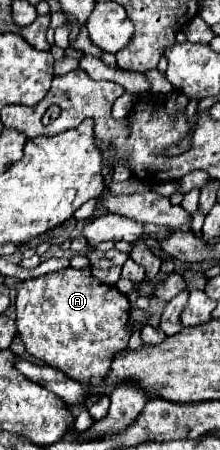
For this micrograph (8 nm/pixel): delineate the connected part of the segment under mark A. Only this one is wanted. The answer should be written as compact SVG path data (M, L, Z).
M63 268L17 286L17 330L25 348L87 388L97 388L111 372L113 358L129 342L129 300L115 286L93 278L91 268Z

